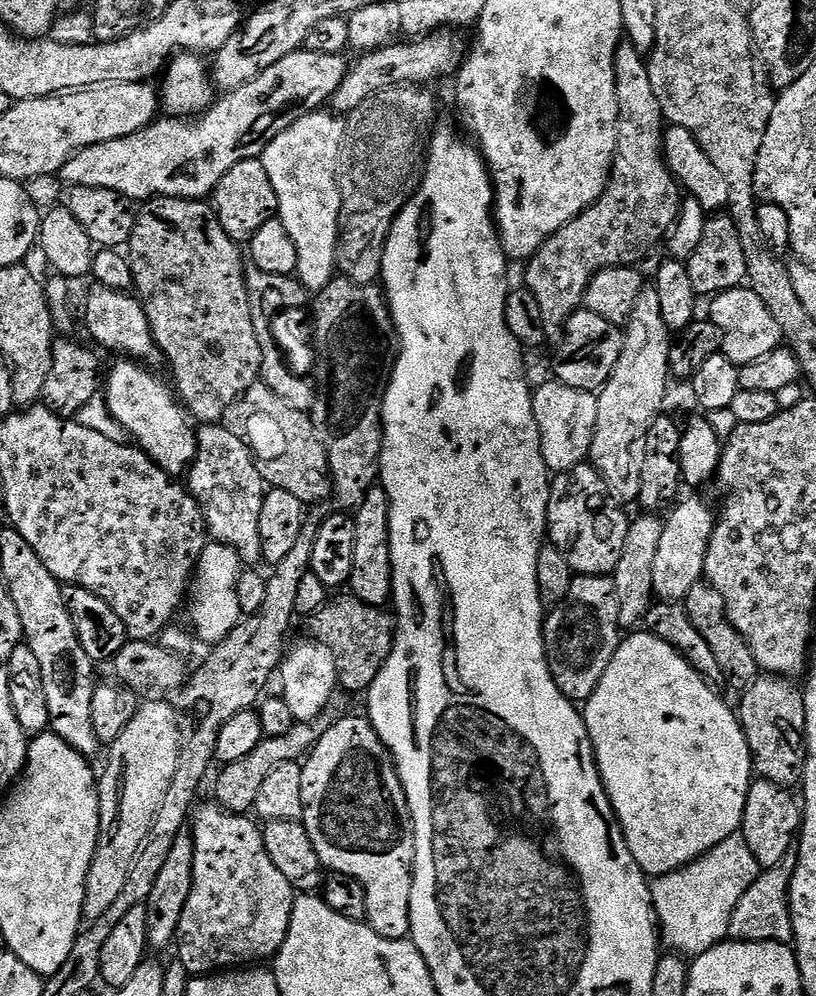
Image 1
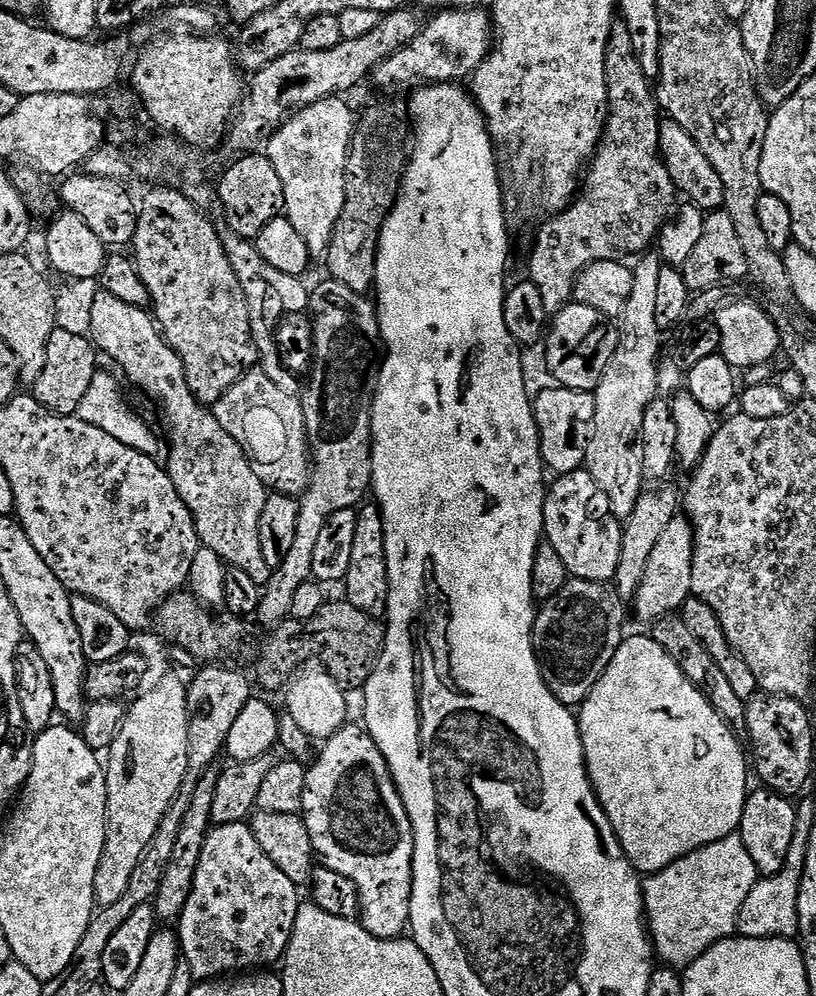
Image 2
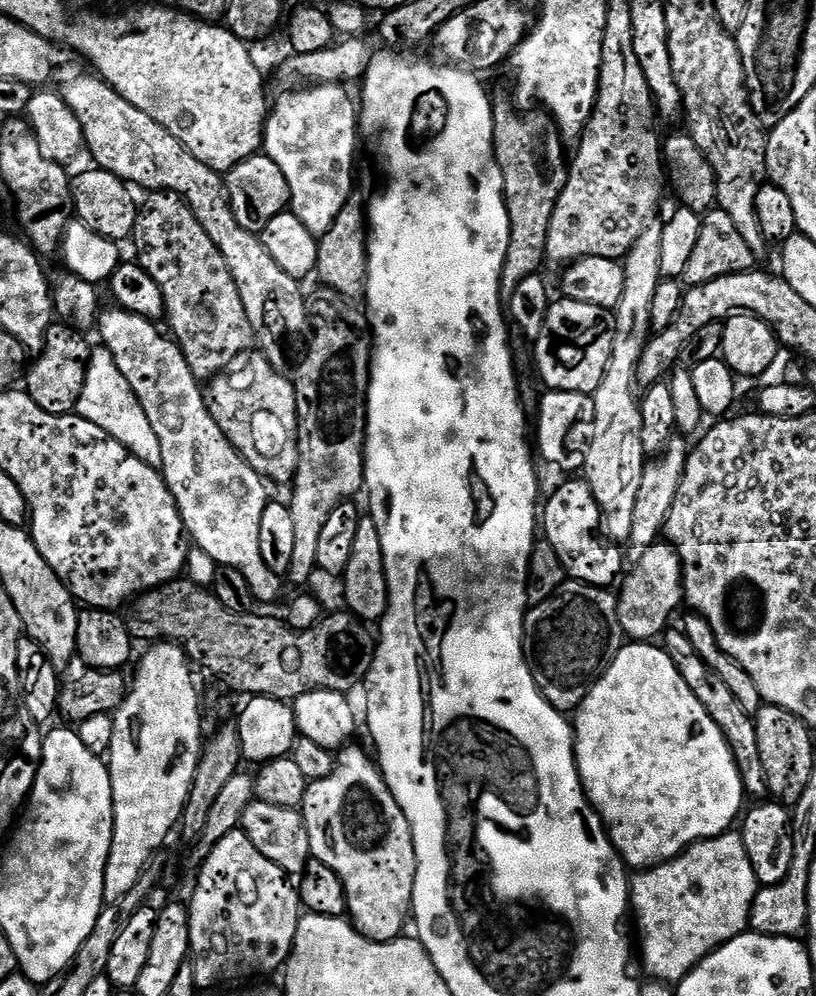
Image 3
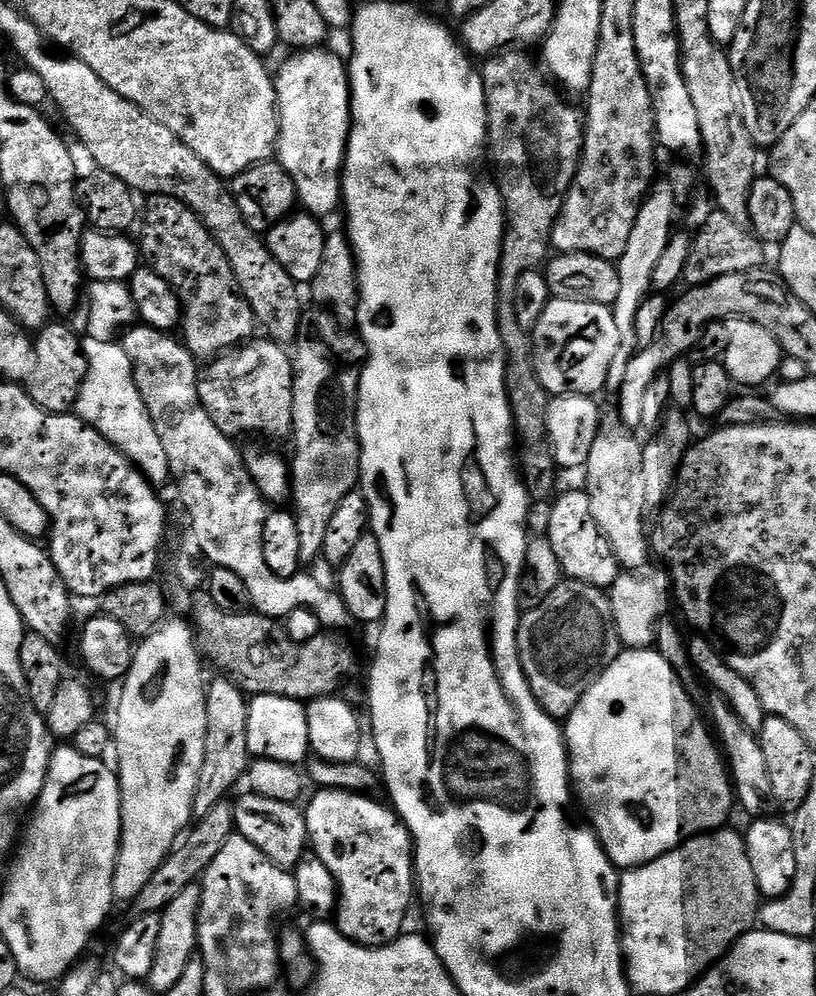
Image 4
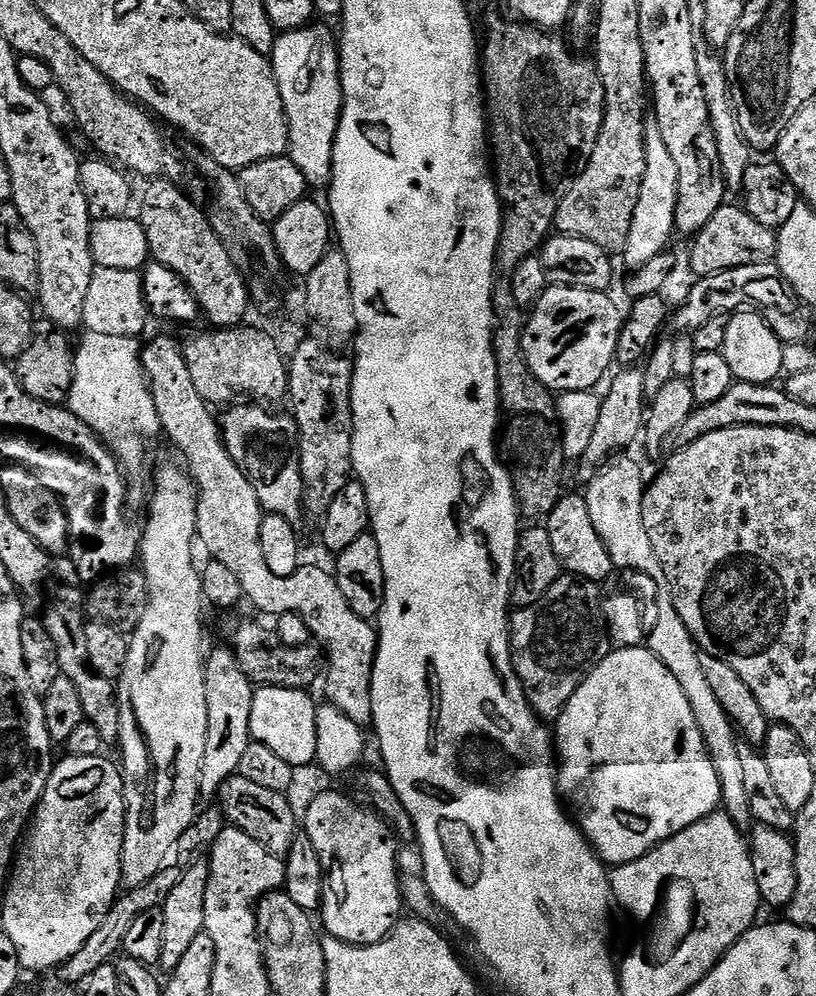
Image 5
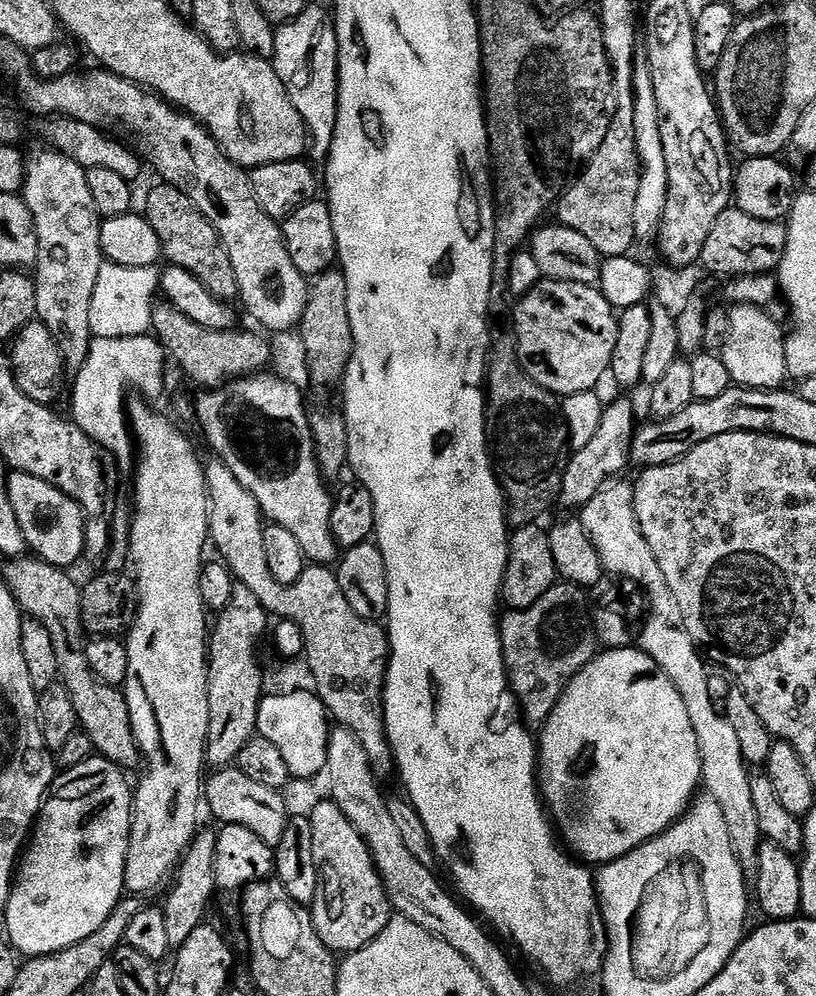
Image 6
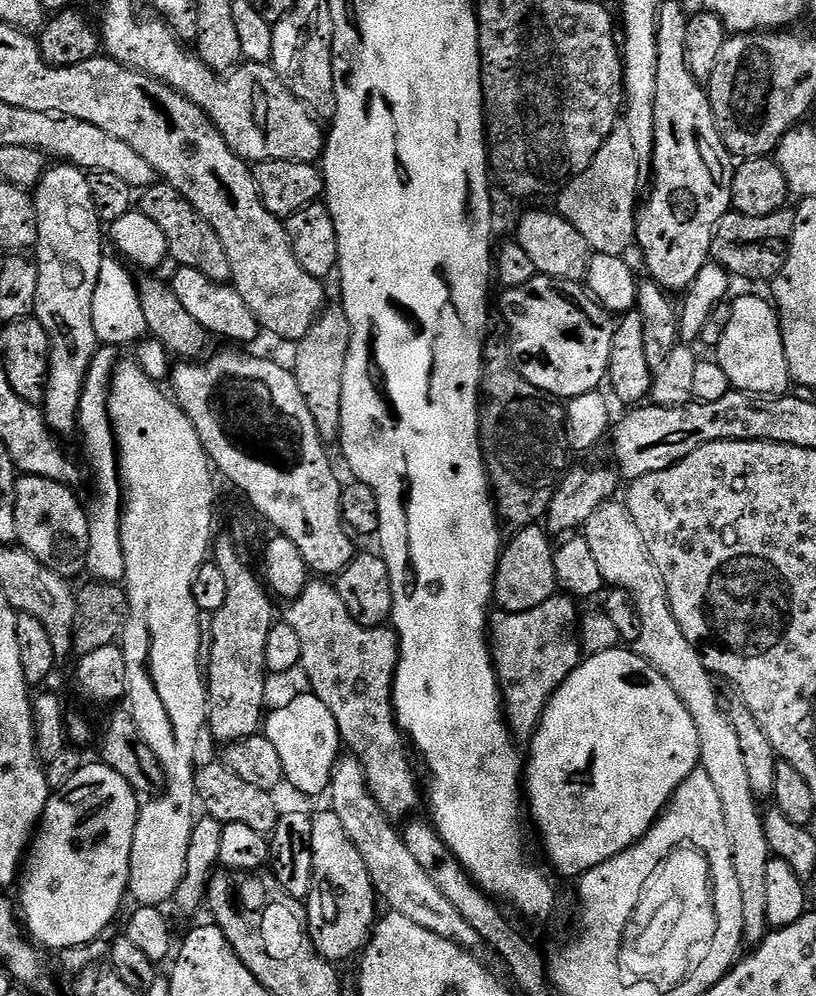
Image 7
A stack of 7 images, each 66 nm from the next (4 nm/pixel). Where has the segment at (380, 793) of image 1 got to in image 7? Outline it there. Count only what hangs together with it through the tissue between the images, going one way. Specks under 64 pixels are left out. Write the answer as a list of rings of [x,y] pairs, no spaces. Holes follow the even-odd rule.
[[[325,810],[312,816],[312,857],[314,858],[312,892],[306,901],[310,938],[316,949],[328,960],[333,962],[348,960],[352,955],[355,957],[363,953],[378,923],[378,915],[376,916],[378,897],[376,887],[372,885],[372,879],[366,870],[366,862],[362,860],[362,854],[346,834],[346,826],[342,826],[342,818],[338,818],[336,812]]]

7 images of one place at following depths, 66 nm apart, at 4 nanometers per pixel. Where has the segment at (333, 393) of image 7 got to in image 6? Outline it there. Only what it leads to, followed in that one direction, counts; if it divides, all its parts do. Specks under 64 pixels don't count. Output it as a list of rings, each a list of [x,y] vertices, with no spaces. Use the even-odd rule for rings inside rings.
[[[329,270],[311,281],[308,289],[308,305],[304,311],[304,317],[300,319],[298,333],[304,340],[305,353],[308,355],[311,383],[313,385],[321,384],[324,388],[330,387],[331,384],[339,385],[348,370],[348,363],[352,360],[352,351],[354,350],[354,334],[350,326],[348,299],[346,298],[346,278],[343,272]]]

